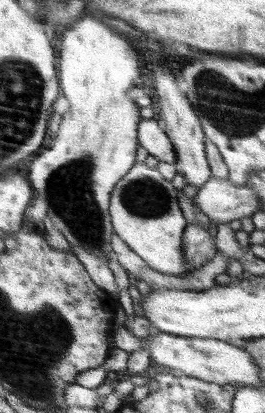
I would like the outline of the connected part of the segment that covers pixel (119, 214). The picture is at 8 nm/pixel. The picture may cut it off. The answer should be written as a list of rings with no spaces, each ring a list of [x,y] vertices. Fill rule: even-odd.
[[[138,162],[116,187],[110,212],[119,236],[155,270],[169,275],[187,275],[189,259],[184,237],[190,222],[183,212],[177,188],[161,174],[159,167]]]

